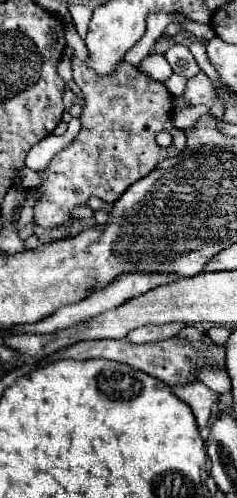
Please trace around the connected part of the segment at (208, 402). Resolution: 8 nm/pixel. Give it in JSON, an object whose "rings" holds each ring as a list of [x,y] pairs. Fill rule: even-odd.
{"rings":[[[199,380],[171,386],[171,392],[193,410],[199,430],[205,430],[207,428],[207,422],[211,418],[211,408],[217,402],[217,394],[213,390],[209,390]]]}

